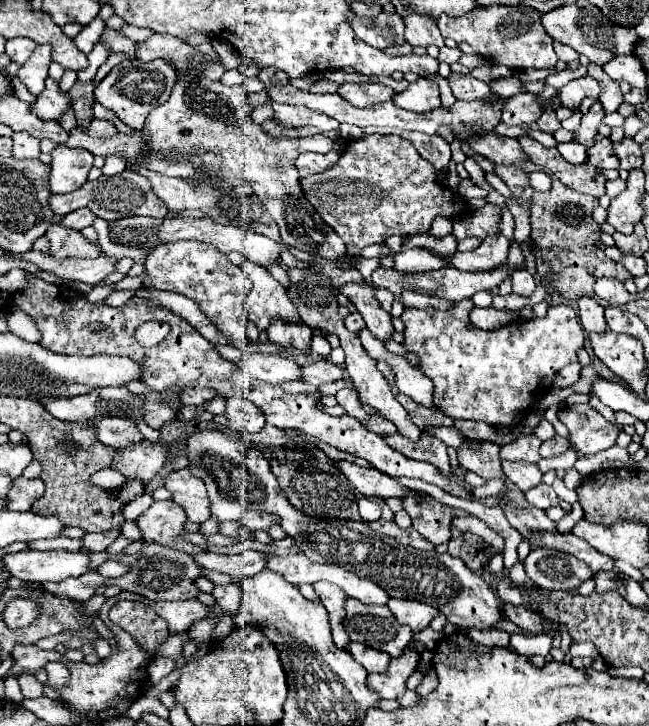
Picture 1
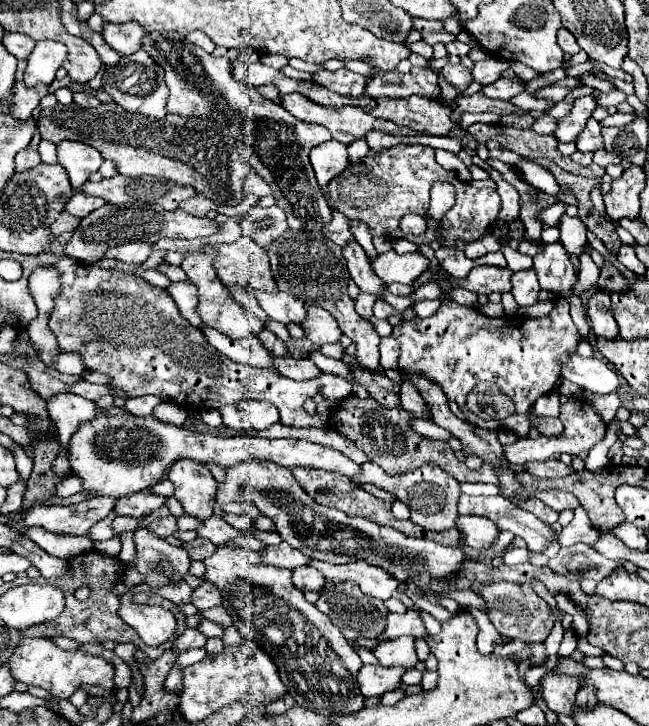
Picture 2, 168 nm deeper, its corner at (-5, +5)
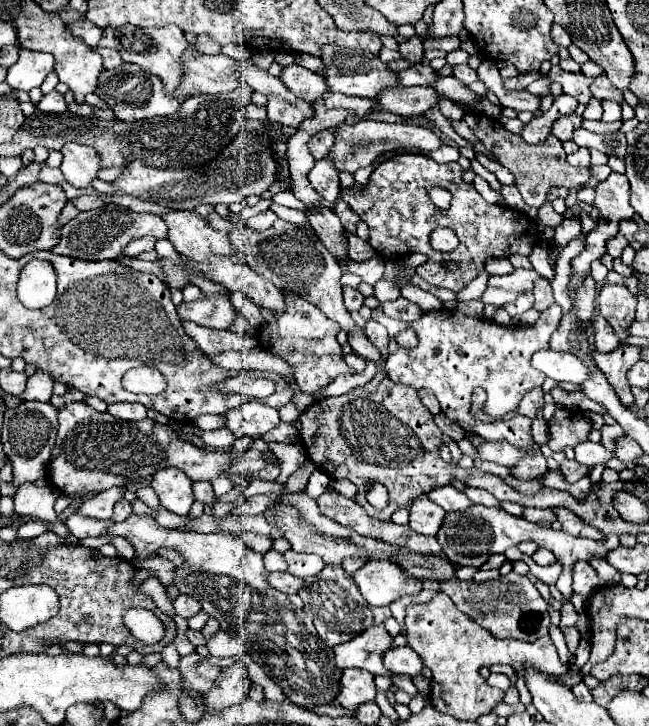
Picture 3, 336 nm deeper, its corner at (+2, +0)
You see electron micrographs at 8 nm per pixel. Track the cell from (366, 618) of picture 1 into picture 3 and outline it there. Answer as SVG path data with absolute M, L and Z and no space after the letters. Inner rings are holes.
M329 564L319 574L303 582L305 586L299 590L299 596L305 604L303 610L313 618L317 634L327 646L349 642L349 638L355 638L357 634L361 634L361 630L373 624L373 614L369 610L369 604L359 594L353 578L349 578L349 574L339 564Z

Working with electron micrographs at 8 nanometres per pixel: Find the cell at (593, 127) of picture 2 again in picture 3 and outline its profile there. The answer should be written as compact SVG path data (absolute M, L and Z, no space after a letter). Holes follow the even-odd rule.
M565 114L565 116L561 116L561 118L553 124L551 134L553 134L553 136L557 136L561 142L571 140L573 130L581 126L581 120L583 120L583 118L581 118L581 116L577 116L577 114Z

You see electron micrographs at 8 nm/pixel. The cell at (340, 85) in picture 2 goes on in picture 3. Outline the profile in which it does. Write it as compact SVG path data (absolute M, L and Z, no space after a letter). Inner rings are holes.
M297 64L283 66L279 78L293 94L297 94L297 98L305 102L315 102L321 94L329 92L325 86L325 78L319 78L319 74Z

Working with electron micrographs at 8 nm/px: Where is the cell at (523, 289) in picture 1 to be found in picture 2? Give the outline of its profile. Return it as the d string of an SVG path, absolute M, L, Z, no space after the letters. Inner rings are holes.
M534 267L512 275L512 295L520 307L534 305L538 291L540 291L540 285L538 285L538 275L536 275Z

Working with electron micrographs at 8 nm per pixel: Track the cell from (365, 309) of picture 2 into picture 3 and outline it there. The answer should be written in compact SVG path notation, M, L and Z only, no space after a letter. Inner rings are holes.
M343 286L343 296L345 296L345 306L349 310L359 310L363 304L363 294L357 288L351 286Z

